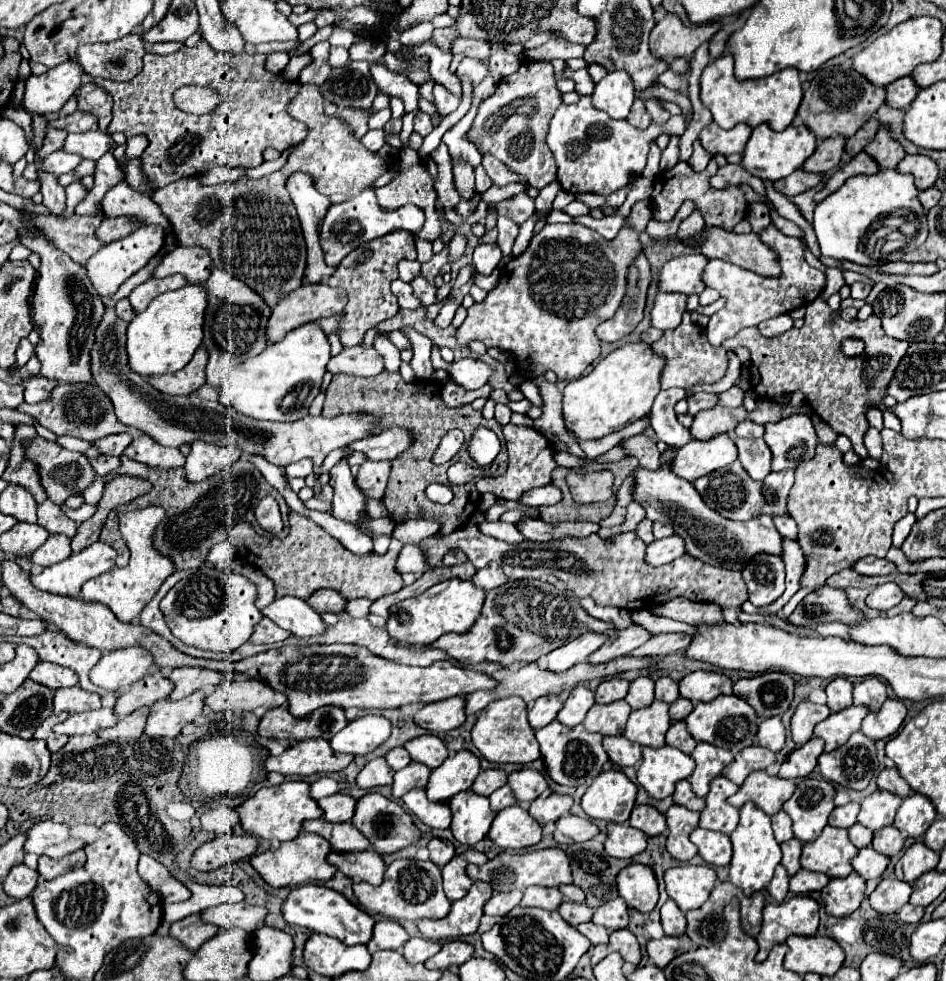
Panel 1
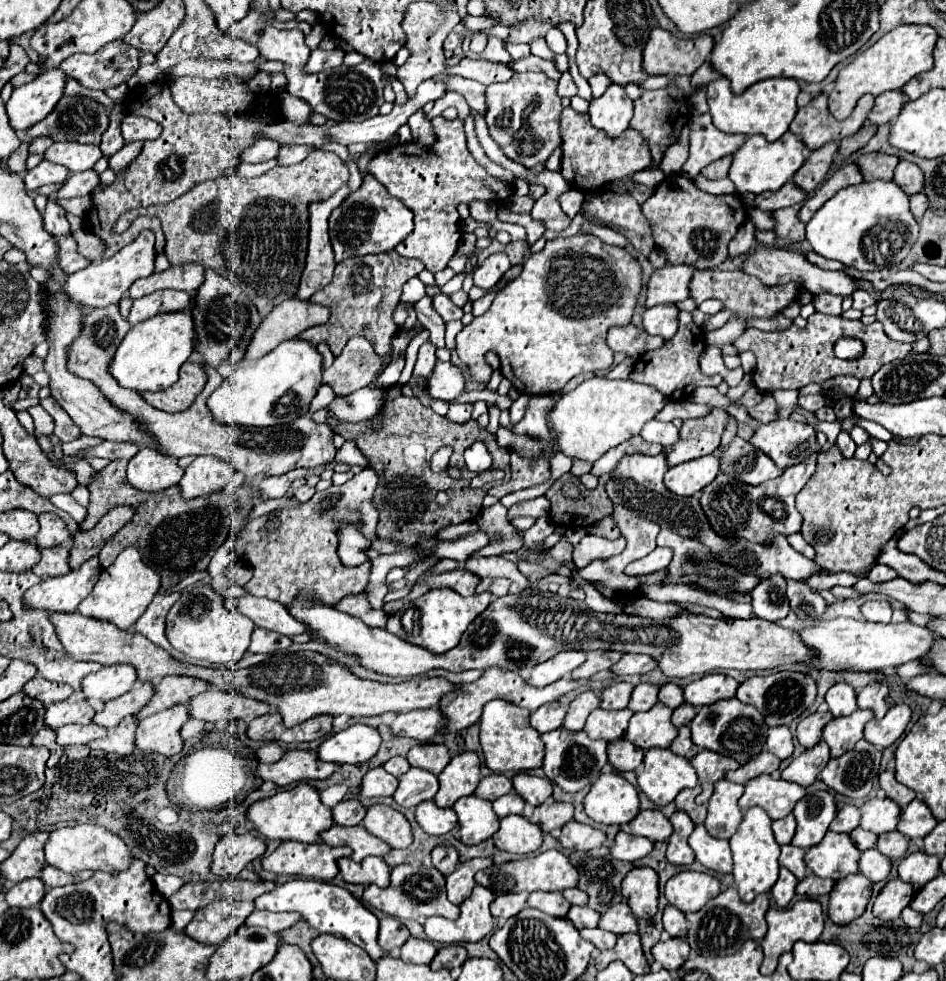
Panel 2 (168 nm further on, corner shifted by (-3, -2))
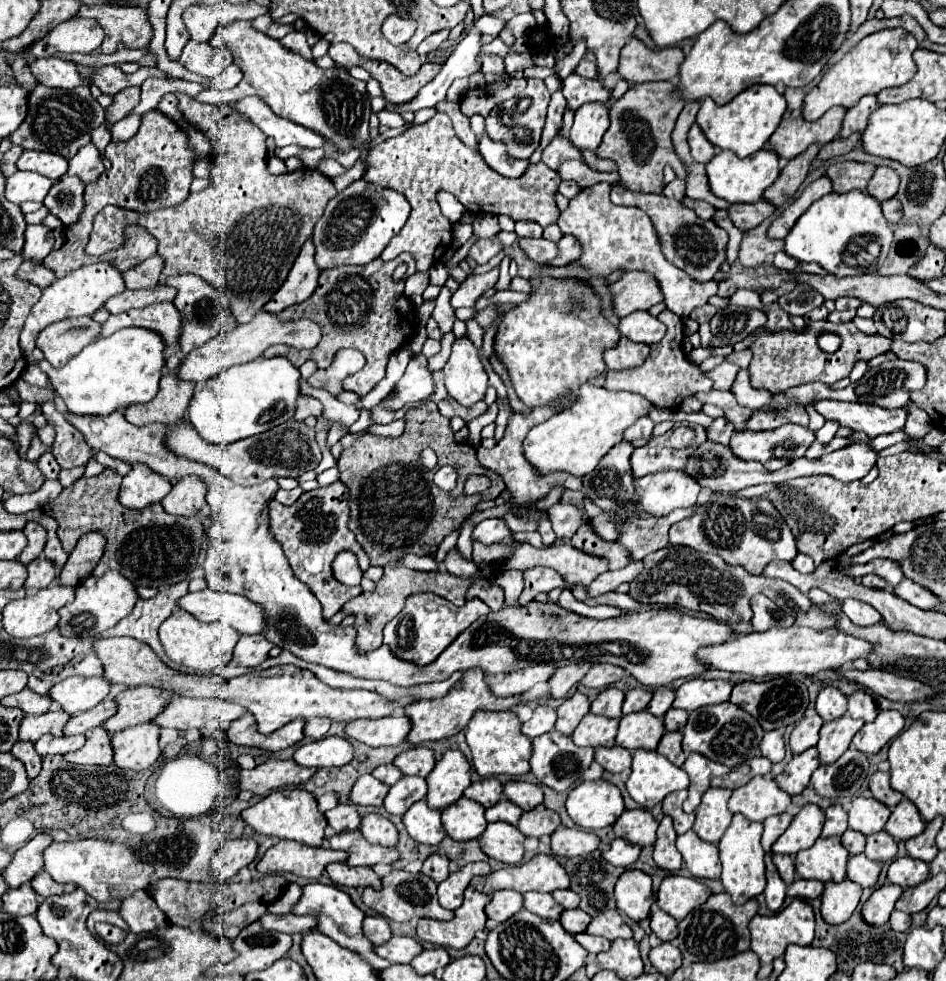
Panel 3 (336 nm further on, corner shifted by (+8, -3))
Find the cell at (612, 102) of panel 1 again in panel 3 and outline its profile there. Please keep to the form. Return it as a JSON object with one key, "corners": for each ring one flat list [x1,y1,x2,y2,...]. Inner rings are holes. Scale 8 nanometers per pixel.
{"corners":[[591,102,575,112,575,122,569,132,569,142,579,150,595,150,607,130,607,110,609,106,601,102]]}

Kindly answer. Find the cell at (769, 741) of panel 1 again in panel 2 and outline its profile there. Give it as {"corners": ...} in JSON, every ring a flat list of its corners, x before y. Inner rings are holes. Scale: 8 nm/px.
{"corners":[[778,725,778,727,770,727,768,729,768,739,766,739,766,747,770,753,774,753,780,759,786,759,792,755,794,745,792,745,792,735,790,729,786,725]]}

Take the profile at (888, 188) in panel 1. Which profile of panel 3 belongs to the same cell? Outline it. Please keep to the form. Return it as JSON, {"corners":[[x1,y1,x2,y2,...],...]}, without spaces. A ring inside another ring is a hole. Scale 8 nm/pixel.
{"corners":[[851,190,847,194,827,194,811,208,807,208,807,212,795,222,791,232,785,236,783,250,797,262,815,262,829,274,843,278,857,274,873,274,879,268,879,258,867,252,869,240,875,240,881,248,885,248,887,256,891,238,893,232,887,220,883,218,881,204,865,192]]}

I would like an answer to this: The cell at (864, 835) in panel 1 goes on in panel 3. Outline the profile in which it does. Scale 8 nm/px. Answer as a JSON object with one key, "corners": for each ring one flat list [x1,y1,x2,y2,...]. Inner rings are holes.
{"corners":[[847,830,843,836,841,836,841,842,843,846,849,850,849,854,861,854,863,848,865,848,865,836,861,832,855,832,855,830]]}

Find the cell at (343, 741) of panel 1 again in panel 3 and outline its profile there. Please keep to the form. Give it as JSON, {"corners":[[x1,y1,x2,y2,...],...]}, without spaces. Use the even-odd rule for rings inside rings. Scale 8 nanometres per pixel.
{"corners":[[327,736,319,742,309,742,297,748,293,760,299,766,307,768,329,768,329,766,345,766,351,762,351,744,339,736]]}

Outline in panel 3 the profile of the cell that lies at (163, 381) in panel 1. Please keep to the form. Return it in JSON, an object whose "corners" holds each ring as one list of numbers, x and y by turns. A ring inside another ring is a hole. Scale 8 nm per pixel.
{"corners":[[167,374,159,382,157,396,147,406,129,406,123,414,133,426,147,426,153,422,173,424,185,418,187,402,195,392,193,382,183,382,177,374]]}

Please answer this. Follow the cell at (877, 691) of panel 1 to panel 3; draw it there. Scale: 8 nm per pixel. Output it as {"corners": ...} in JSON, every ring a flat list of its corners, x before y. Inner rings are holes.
{"corners":[[857,690,855,694,849,696,849,710,847,710,847,714,851,718,861,718,865,722,871,722,873,718,877,718,879,708,877,708,875,698,869,692]]}

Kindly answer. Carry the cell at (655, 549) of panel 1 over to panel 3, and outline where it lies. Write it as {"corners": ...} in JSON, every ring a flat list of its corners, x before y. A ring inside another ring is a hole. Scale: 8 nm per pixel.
{"corners":[[631,562,629,566,625,566,625,568,621,568,621,570,603,572,599,578,595,578,595,580,587,586,587,596,589,596,589,598,595,598,595,596,601,596,601,594,605,594,605,592,615,592,621,584,631,582,633,578,637,578,641,566,643,566,643,562]]}

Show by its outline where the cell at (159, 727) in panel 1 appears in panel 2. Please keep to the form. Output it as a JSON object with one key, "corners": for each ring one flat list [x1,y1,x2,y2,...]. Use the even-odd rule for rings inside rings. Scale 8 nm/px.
{"corners":[[174,705,162,713,138,721,136,745,142,751,158,751,166,757,182,751,180,729,190,719,188,705]]}

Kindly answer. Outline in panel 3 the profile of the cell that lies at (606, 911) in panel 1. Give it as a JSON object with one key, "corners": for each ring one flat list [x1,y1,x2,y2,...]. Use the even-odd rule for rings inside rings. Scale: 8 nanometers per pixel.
{"corners":[[607,910,603,914,599,914,597,918,591,920,591,924,587,926,587,934,595,934,595,936,603,936,607,940,617,940,617,938,633,938,631,928,623,922,621,914,617,910]]}

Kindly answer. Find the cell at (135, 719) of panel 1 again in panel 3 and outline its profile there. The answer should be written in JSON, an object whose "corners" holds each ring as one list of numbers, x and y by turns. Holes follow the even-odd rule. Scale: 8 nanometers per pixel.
{"corners":[[99,726,91,732,85,746,77,752,65,754,63,758,73,764,93,764,93,766,107,766,111,764,111,736]]}

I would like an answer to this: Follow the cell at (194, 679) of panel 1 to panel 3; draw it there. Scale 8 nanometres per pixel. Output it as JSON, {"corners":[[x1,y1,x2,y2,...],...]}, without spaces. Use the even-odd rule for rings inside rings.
{"corners":[[151,686,127,688,119,696,115,696,117,714,111,716,103,724,103,728,109,734,115,734,115,732,127,730,131,726,151,722,159,714,159,710,163,710,163,706,169,702,171,696,173,696,171,692,151,688]]}

